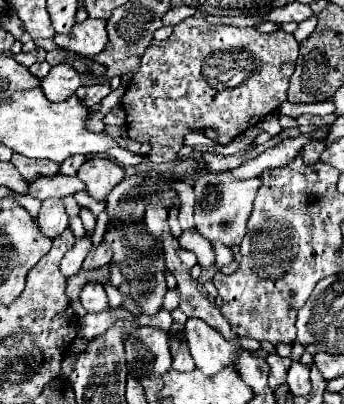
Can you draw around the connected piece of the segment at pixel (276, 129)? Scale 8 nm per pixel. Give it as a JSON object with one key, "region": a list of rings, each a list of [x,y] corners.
{"region":[[[268,114],[262,122],[260,122],[262,130],[268,132],[270,136],[278,136],[282,132],[282,126],[278,124],[278,114]]]}

